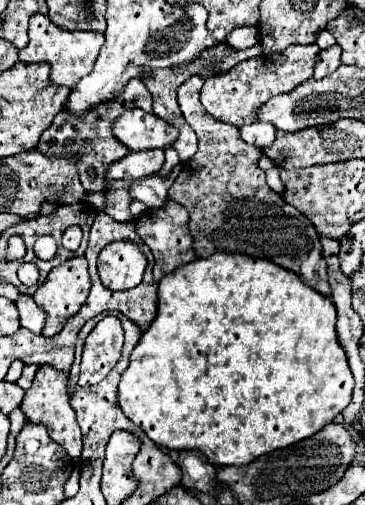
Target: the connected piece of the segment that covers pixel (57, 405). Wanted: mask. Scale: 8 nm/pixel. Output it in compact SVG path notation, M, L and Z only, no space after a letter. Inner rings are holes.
M41 366L35 374L33 386L25 392L25 398L21 402L21 410L29 422L47 426L51 440L61 444L67 450L67 454L77 462L81 456L81 430L77 424L75 412L69 406L67 380L69 380L69 376L61 374L61 370L53 370L53 366Z

